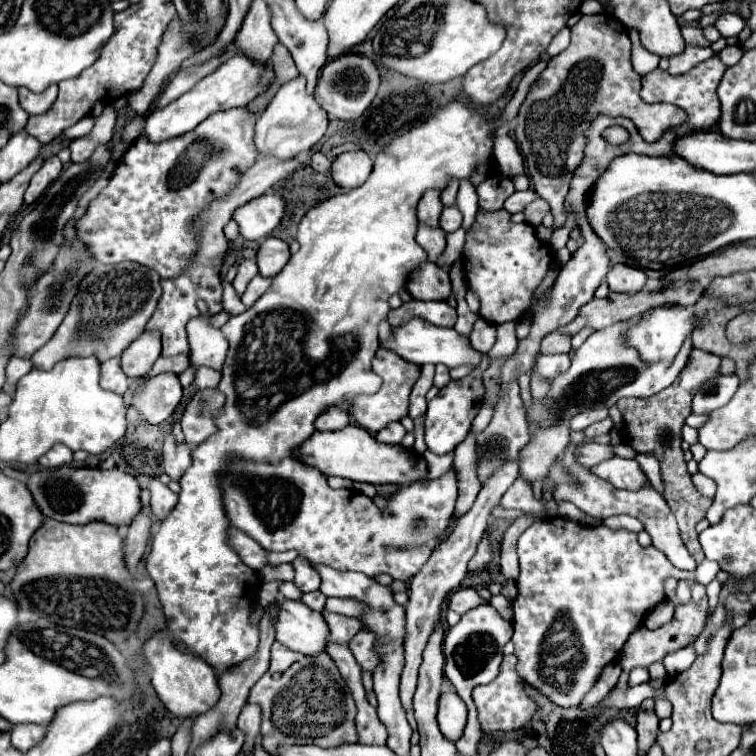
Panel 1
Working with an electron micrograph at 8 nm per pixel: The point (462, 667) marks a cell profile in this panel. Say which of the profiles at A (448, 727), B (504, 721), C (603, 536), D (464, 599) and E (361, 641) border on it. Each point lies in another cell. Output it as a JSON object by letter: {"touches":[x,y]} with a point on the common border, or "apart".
{"A":{"touches":[462,701]},"B":{"touches":[487,682]},"C":{"touches":[512,630]},"D":{"touches":[473,607]},"E":"apart"}

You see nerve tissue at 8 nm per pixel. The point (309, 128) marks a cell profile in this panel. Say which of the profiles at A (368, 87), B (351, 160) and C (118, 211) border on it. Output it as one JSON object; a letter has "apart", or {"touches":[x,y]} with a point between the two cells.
{"A":{"touches":[321,107]},"B":"apart","C":{"touches":[253,137]}}

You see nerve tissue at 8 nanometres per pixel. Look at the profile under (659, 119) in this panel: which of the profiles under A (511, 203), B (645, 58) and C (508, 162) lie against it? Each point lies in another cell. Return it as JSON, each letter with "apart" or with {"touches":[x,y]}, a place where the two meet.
{"A":{"touches":[535,191]},"B":{"touches":[630,55]},"C":{"touches":[520,152]}}

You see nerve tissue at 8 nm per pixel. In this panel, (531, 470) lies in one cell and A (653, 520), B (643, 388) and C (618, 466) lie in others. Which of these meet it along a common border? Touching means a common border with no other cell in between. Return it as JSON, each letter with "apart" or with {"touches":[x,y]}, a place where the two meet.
{"A":{"touches":[564,451]},"B":{"touches":[553,425]},"C":"apart"}

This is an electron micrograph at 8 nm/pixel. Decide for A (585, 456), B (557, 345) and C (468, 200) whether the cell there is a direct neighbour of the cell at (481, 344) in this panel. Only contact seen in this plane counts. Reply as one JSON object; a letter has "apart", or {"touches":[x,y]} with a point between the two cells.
{"A":"apart","B":"apart","C":"apart"}

